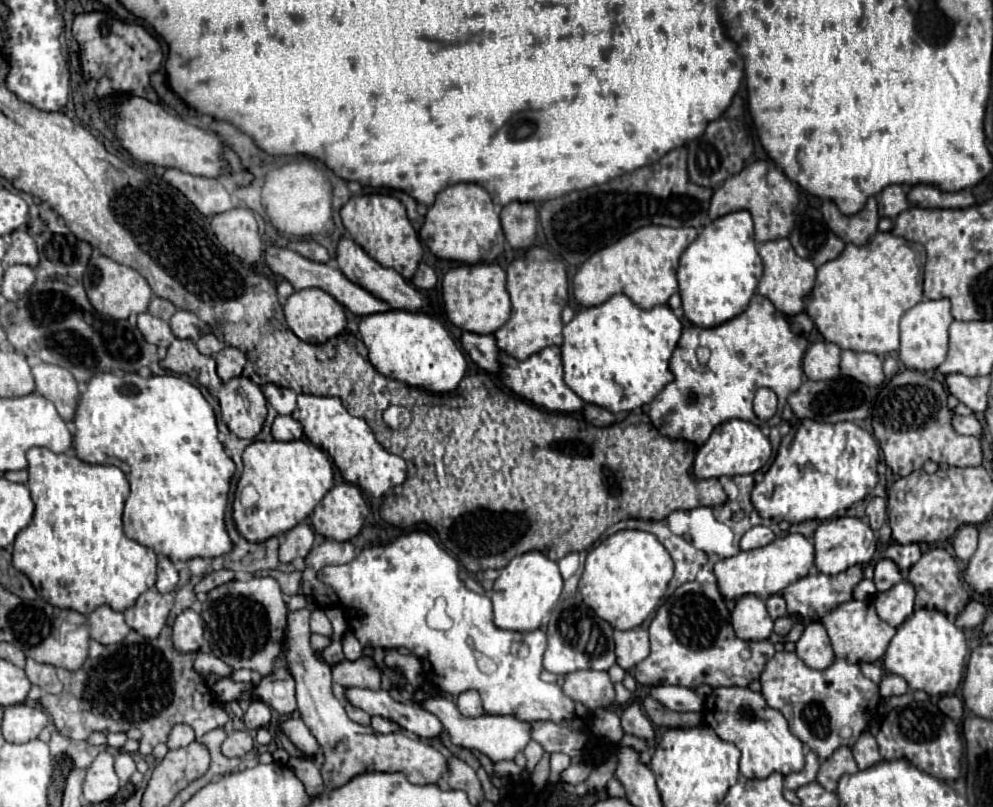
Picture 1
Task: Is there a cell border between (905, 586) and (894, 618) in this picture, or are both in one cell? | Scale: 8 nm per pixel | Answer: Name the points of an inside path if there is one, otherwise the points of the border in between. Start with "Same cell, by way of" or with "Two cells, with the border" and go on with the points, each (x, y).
Same cell, by way of (897, 615)

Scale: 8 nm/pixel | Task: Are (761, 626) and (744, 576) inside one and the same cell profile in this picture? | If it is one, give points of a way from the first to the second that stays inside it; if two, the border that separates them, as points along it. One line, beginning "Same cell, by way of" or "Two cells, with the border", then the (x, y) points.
Two cells, with the border (733, 603), (736, 600), (738, 600), (738, 598), (741, 598), (746, 594), (755, 594), (756, 596), (758, 596), (758, 598), (761, 598), (765, 601)

